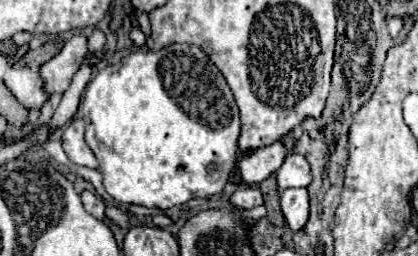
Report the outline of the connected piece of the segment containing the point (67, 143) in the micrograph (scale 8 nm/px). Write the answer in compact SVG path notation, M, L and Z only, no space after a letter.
M73 118L71 124L65 126L65 130L63 130L63 138L61 138L63 150L71 162L75 162L79 166L87 166L87 168L97 168L97 160L95 160L91 148L85 144L83 132L85 132L85 122L81 118Z

